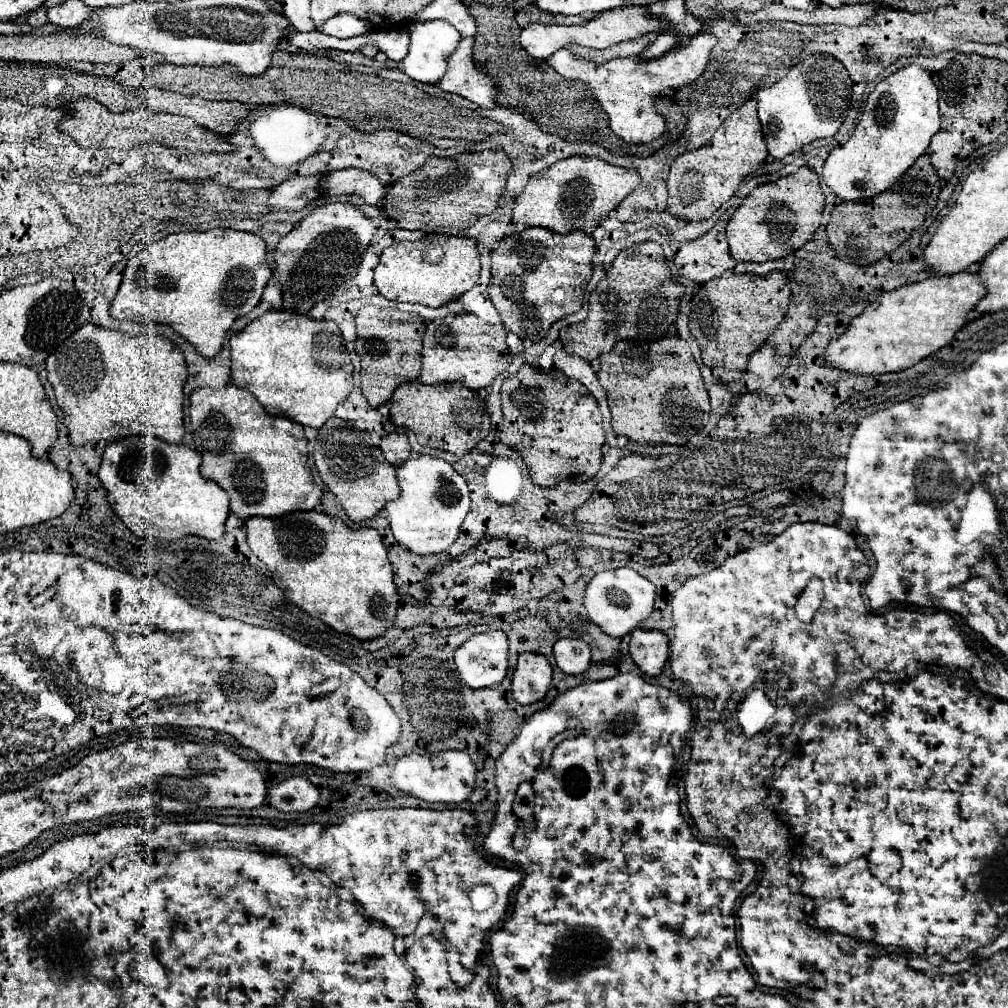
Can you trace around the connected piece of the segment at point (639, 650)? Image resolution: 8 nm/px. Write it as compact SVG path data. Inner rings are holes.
M636 629L630 635L630 657L648 675L660 675L664 663L668 661L670 639L666 633L652 629Z

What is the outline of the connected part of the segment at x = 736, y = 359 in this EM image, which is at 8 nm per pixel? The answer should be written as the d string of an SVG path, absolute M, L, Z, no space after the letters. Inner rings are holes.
M726 271L718 279L698 285L690 303L688 327L700 345L702 361L708 367L726 367L726 377L740 379L746 371L748 355L764 345L768 335L782 321L790 295L790 281L782 271L768 275L736 275Z

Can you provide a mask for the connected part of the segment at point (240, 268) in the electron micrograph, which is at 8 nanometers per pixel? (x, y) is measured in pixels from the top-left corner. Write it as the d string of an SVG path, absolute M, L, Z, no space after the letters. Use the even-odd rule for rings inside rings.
M224 227L208 231L180 231L146 245L126 263L124 279L112 301L110 315L138 323L168 323L182 337L194 343L202 355L214 357L220 353L224 335L232 327L234 319L250 313L258 305L270 277L272 269L266 263L266 243L260 235Z

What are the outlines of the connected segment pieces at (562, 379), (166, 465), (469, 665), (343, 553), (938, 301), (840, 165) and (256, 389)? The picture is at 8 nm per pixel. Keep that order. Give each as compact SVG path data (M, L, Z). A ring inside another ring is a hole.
M524 363L518 373L502 383L504 425L498 439L518 449L528 465L530 477L540 487L552 487L562 479L592 479L602 461L604 429L596 397L560 369L542 371Z
M128 435L106 445L98 477L108 491L108 501L124 521L124 525L138 537L180 539L184 535L200 535L206 539L220 539L224 535L224 521L228 517L228 493L200 473L200 453L188 445L170 445L158 437Z
M486 631L468 637L456 651L460 677L472 689L498 685L508 671L508 641L504 631Z
M292 511L282 517L250 517L246 533L250 549L268 565L274 583L308 615L358 639L380 637L392 627L398 593L388 549L376 529L352 529L340 517L318 511Z
M974 273L930 277L920 283L910 283L882 293L850 321L844 335L826 345L822 355L824 365L828 369L864 377L908 369L948 345L984 293L986 287Z
M906 65L888 75L882 83L874 87L870 93L864 113L860 117L860 123L856 125L852 137L830 151L830 157L824 163L824 185L832 189L832 193L840 201L860 201L874 197L886 189L890 189L902 175L904 171L920 157L926 153L932 135L940 129L940 115L938 115L938 89L932 81L932 75L922 69L920 65Z
M270 309L262 317L248 323L242 331L234 333L230 339L232 347L232 383L236 387L248 389L272 415L290 417L294 421L328 421L336 405L342 403L352 391L352 361L346 351L340 327L334 321L312 319L308 315L298 315L292 311Z

